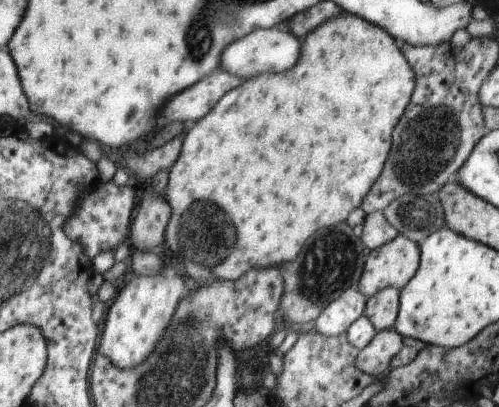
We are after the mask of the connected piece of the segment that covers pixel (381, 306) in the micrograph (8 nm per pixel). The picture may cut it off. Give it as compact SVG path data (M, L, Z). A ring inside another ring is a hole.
M387 287L367 298L365 313L372 325L380 330L392 329L399 312L399 289Z

